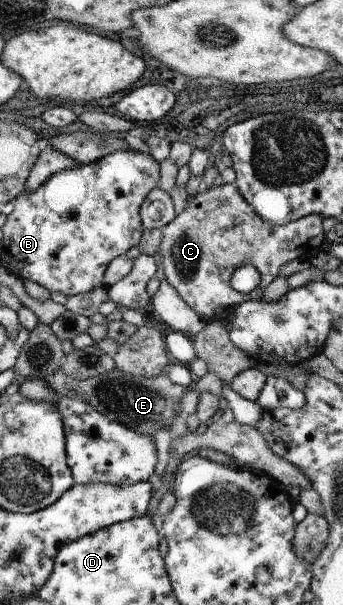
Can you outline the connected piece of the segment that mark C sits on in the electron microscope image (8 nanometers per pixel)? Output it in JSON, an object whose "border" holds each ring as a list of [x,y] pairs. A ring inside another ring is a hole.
{"border":[[[223,183],[218,187],[202,189],[194,195],[195,198],[190,201],[189,207],[160,229],[162,242],[159,253],[163,257],[163,271],[166,280],[175,287],[181,299],[205,322],[219,319],[225,321],[238,305],[249,300],[261,299],[263,290],[278,277],[280,269],[286,263],[299,260],[305,251],[311,253],[311,247],[315,247],[317,251],[326,239],[322,228],[323,218],[317,214],[299,218],[284,226],[273,225],[271,227],[270,223],[263,221],[262,217],[255,213],[235,184]],[[241,266],[254,267],[260,275],[257,287],[249,293],[237,291],[230,282],[233,272]]]}

